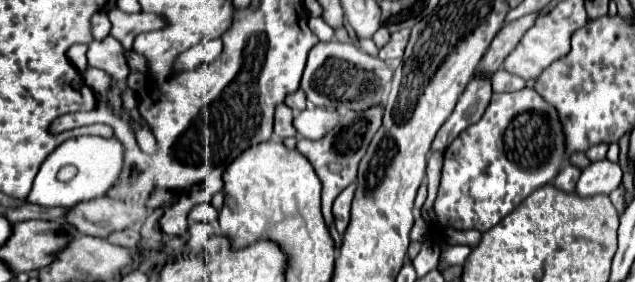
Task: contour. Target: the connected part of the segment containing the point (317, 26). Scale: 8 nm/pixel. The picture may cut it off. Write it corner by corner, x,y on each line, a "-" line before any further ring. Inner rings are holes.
310,18
310,30
322,40
322,42
328,42
328,40
332,40
334,38
334,30
326,24
326,22
322,22
320,18

